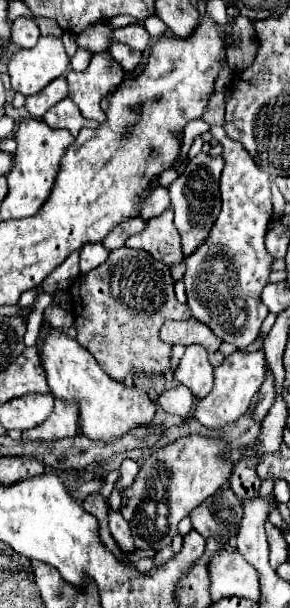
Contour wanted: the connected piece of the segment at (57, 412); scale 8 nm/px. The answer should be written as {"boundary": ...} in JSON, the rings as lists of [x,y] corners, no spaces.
{"boundary":[[[55,398],[55,408],[45,422],[25,430],[23,440],[57,440],[77,434],[77,404]]]}

